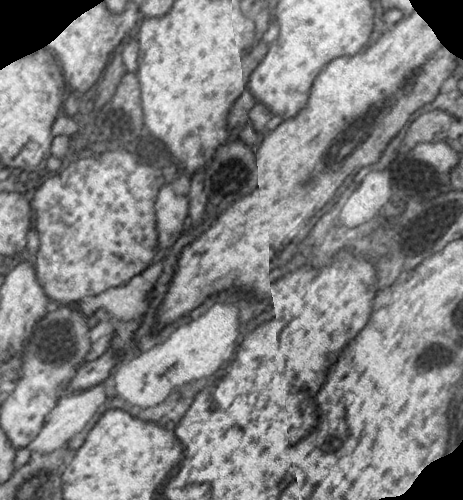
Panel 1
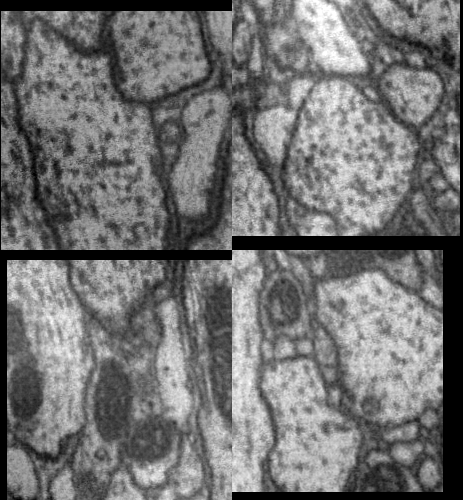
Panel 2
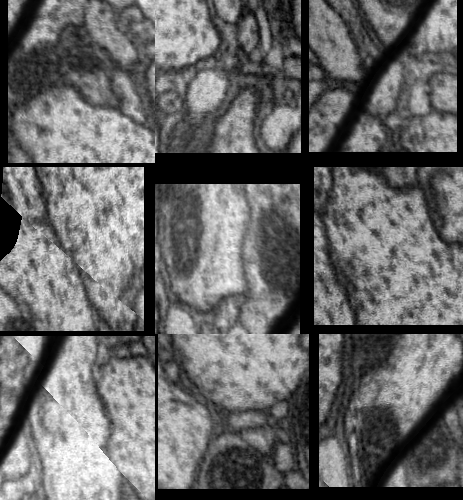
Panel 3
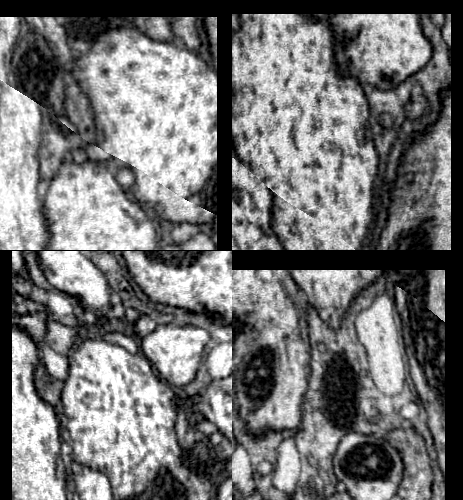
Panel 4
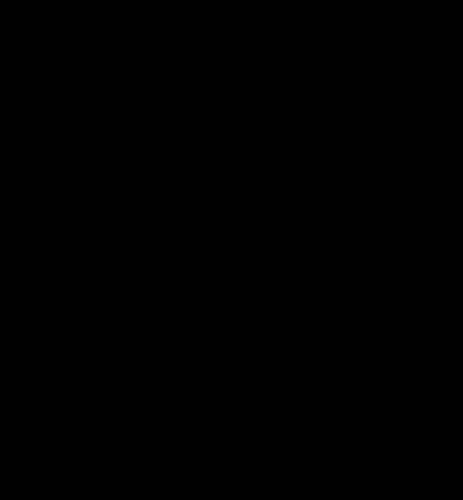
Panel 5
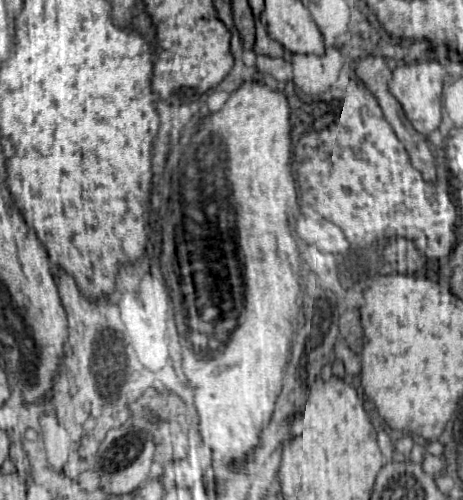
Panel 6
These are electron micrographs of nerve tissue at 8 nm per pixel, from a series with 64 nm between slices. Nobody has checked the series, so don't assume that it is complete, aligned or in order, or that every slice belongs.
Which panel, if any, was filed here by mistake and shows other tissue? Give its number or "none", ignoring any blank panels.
none

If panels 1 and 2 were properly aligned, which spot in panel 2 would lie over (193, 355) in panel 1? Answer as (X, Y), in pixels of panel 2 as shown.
(192, 172)

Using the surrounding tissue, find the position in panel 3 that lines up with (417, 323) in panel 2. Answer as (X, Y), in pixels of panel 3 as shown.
(124, 144)

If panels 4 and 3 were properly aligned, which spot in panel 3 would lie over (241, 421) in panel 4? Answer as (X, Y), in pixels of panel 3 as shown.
(177, 271)

